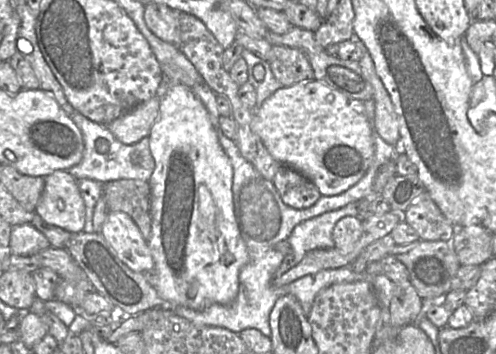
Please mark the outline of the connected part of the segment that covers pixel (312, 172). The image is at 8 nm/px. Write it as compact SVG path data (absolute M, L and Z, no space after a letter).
M316 79L276 90L259 108L254 107L250 126L277 162L307 177L324 196L338 195L356 184L366 173L374 155L372 128L364 101L350 98Z

